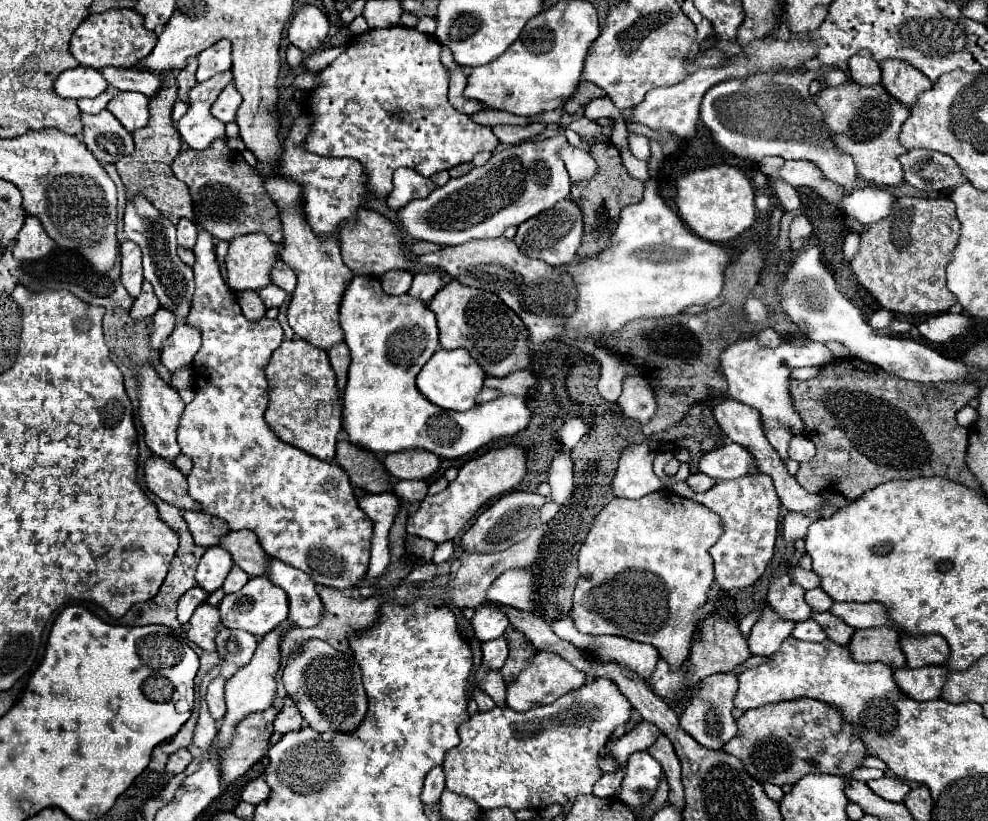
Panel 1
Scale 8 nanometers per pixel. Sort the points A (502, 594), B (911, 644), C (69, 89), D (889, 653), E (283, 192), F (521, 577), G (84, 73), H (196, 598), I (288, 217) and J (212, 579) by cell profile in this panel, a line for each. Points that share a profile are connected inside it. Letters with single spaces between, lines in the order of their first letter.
A F
B
C G
D
E I
H
J

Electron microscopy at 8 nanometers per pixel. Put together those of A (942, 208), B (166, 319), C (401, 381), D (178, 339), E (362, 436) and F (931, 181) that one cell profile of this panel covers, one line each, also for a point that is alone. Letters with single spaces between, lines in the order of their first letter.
A
B
C E
D
F

